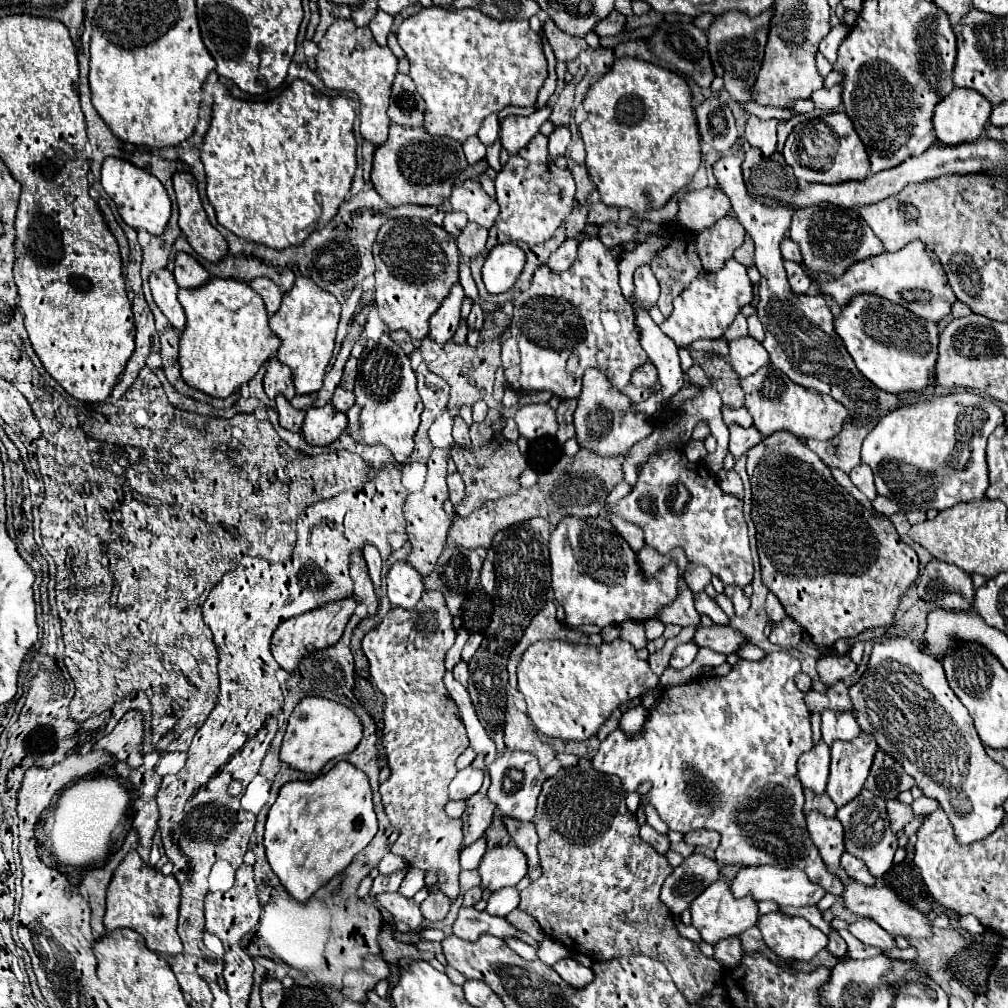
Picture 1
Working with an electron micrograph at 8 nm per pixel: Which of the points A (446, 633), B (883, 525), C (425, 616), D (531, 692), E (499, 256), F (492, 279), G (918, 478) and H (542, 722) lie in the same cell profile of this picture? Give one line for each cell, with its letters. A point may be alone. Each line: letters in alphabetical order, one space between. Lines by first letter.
A C
B
D H
E F
G

